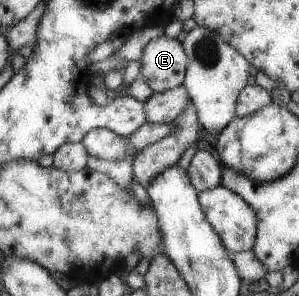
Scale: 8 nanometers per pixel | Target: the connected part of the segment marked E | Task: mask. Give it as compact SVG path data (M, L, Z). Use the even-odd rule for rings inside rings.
M162 34L150 40L140 58L140 73L155 92L184 85L190 57L182 42Z

